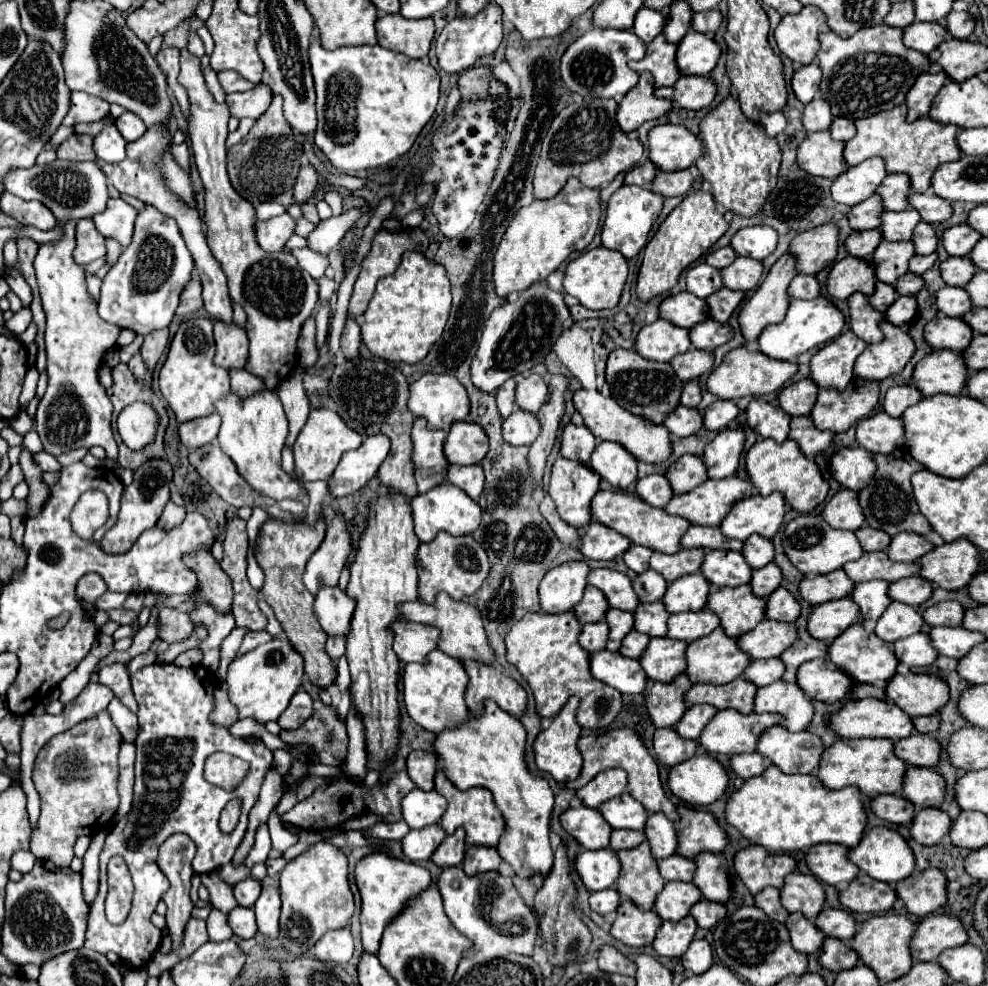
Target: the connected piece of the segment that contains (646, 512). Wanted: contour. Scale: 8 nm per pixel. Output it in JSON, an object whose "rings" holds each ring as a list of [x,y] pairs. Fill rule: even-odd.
{"rings":[[[598,491],[596,497],[592,499],[590,513],[592,519],[596,519],[598,523],[628,537],[632,545],[642,545],[660,553],[676,553],[680,549],[680,537],[690,527],[686,519],[668,515],[664,509],[650,507],[632,493],[618,493],[618,491]]]}

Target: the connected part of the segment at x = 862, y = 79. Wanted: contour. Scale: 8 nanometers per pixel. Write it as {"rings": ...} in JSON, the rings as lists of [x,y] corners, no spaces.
{"rings":[[[882,23],[858,29],[856,35],[848,39],[840,39],[836,33],[822,29],[818,67],[822,69],[820,95],[828,101],[832,115],[858,121],[904,103],[916,77],[928,71],[930,59],[924,53],[902,45],[902,29]]]}

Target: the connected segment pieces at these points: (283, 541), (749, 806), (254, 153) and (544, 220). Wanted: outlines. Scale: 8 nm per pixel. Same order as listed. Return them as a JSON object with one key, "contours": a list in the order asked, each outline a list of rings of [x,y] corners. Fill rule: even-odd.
{"contours":[[[[270,517],[262,523],[258,531],[258,539],[254,543],[254,557],[266,573],[262,597],[274,609],[276,619],[282,623],[288,641],[304,659],[306,675],[318,687],[328,687],[330,683],[334,683],[336,667],[332,665],[332,659],[328,657],[324,649],[324,643],[328,637],[314,615],[314,595],[308,593],[308,589],[304,587],[302,575],[304,575],[306,561],[320,547],[324,533],[326,533],[324,517],[320,517],[314,525],[308,525],[306,521],[288,523],[288,521]]],[[[770,765],[762,775],[744,781],[744,785],[728,797],[726,803],[728,825],[730,825],[730,807],[732,807],[732,827],[736,827],[752,845],[760,845],[768,853],[804,851],[818,843],[840,843],[852,849],[860,843],[860,837],[864,835],[864,827],[866,827],[866,813],[860,801],[860,789],[844,787],[832,791],[822,787],[822,783],[814,775],[786,775],[774,765]]],[[[274,97],[268,111],[256,121],[248,137],[228,149],[228,175],[232,187],[254,207],[266,201],[278,201],[282,205],[292,203],[292,187],[302,165],[302,135],[292,133],[290,125],[282,117],[282,97]]],[[[570,179],[564,189],[546,201],[532,201],[520,209],[508,225],[496,253],[492,281],[498,297],[520,293],[534,283],[542,283],[562,261],[584,251],[594,239],[600,223],[600,191],[584,187],[578,179]]]]}

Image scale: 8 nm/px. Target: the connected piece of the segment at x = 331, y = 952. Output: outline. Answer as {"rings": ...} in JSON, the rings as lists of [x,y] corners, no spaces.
{"rings":[[[338,929],[326,933],[314,947],[314,955],[320,961],[330,961],[330,963],[348,963],[354,953],[354,941],[350,929]]]}

